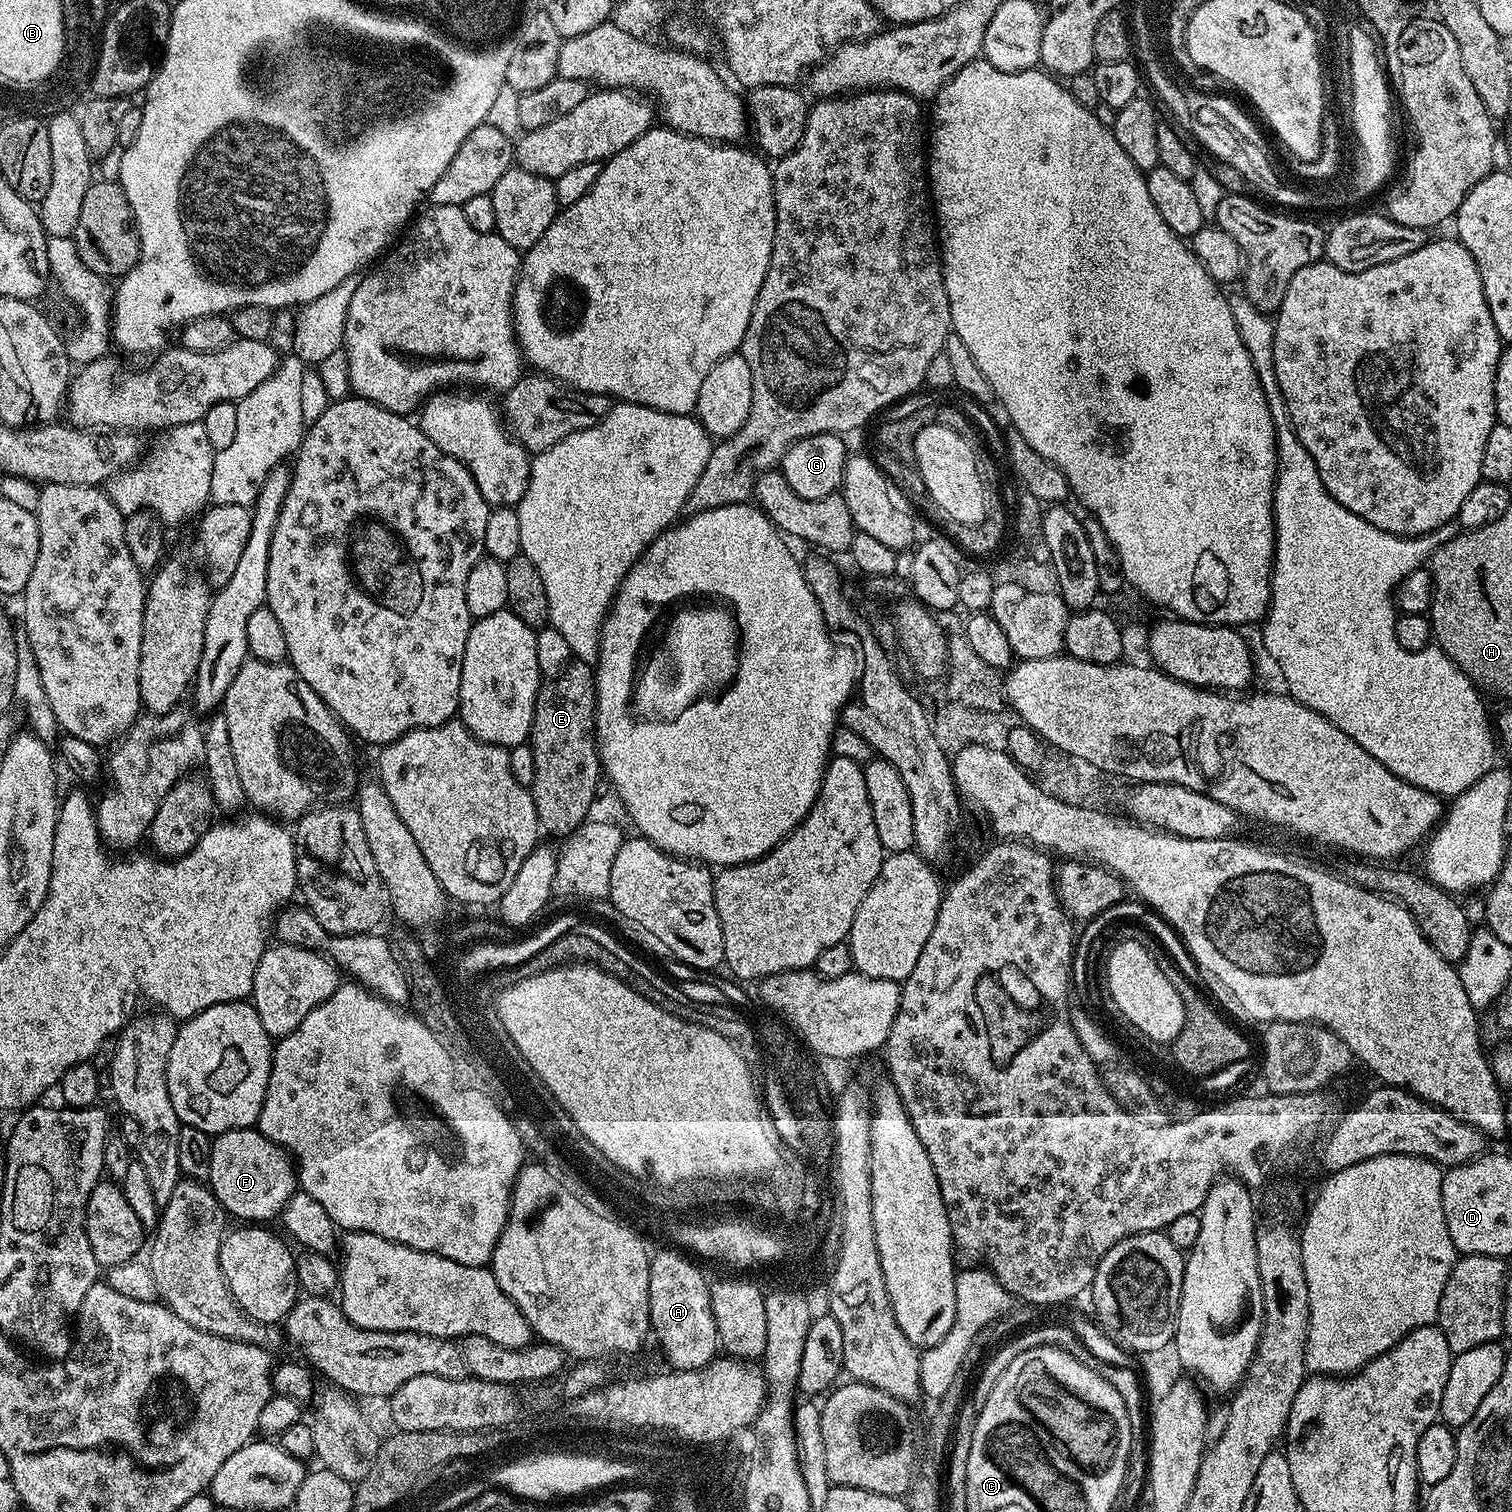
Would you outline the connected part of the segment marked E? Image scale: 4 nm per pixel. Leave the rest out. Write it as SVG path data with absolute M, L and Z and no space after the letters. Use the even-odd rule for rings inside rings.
M573 659L564 672L545 679L534 706L530 743L534 750L534 782L530 789L534 810L545 833L553 832L567 838L573 830L589 819L592 803L596 800L596 787L602 784L600 749L596 747L596 678L593 665Z

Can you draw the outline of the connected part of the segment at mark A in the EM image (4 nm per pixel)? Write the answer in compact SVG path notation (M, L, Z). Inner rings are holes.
M680 1250L660 1252L651 1257L650 1318L654 1340L660 1343L671 1367L679 1371L694 1371L706 1366L718 1356L716 1323L710 1306L710 1280L707 1280L689 1257Z

